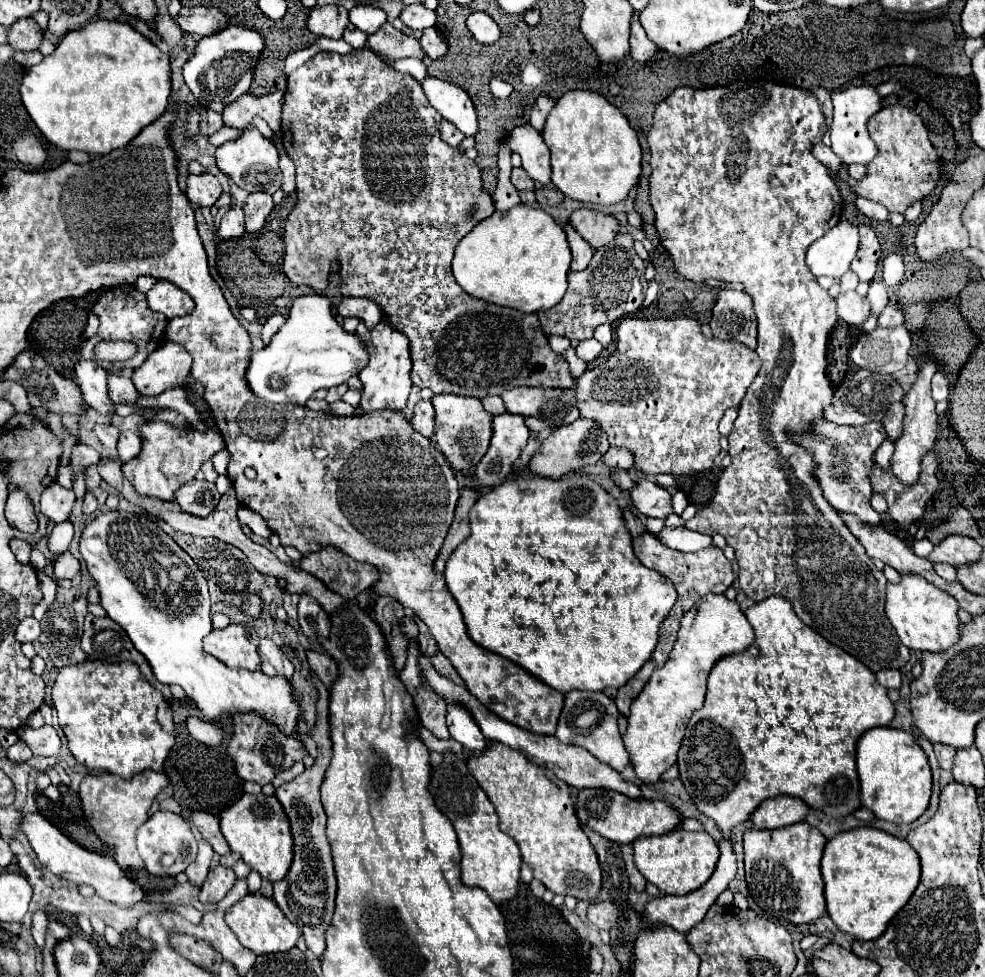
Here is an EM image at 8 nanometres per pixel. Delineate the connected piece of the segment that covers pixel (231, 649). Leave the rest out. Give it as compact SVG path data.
M229 624L223 630L213 630L203 640L205 652L235 670L259 670L259 638L245 624Z

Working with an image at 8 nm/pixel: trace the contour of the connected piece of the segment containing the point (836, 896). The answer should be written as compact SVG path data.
M865 826L839 832L827 842L821 874L825 880L827 914L835 926L853 938L875 940L915 892L921 870L919 856L907 840Z

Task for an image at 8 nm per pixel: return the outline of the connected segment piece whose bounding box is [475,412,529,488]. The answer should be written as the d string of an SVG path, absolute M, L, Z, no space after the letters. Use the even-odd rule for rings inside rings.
M499 414L493 418L493 438L487 454L475 468L479 482L487 488L501 484L511 472L513 460L527 446L527 426L523 424L523 416L515 414Z

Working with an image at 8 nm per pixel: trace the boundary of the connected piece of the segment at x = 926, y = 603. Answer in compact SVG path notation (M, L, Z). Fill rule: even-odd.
M917 574L903 576L899 584L887 584L887 604L885 612L889 622L893 624L901 642L911 650L921 652L941 652L951 648L959 640L959 616L957 616L957 600L947 592L939 590L925 578Z

